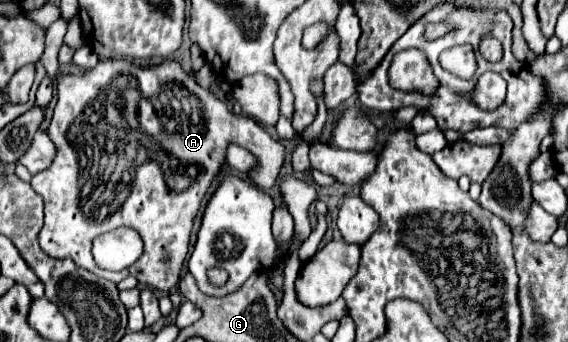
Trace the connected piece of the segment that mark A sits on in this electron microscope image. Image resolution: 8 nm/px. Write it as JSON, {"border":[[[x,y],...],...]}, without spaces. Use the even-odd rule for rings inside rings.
{"border":[[[62,18],[47,28],[45,50],[41,57],[47,75],[57,78],[59,98],[49,124],[49,136],[57,146],[57,158],[53,160],[51,168],[31,178],[33,190],[37,190],[45,202],[45,224],[39,232],[39,246],[51,258],[71,258],[77,266],[117,282],[117,274],[95,266],[91,240],[113,228],[129,226],[139,232],[145,244],[142,256],[127,268],[130,275],[139,283],[148,283],[149,288],[169,292],[181,278],[181,266],[189,250],[193,218],[207,188],[211,186],[211,180],[219,174],[225,162],[225,150],[229,142],[237,142],[257,156],[259,166],[251,172],[251,180],[259,188],[273,188],[277,184],[285,148],[281,142],[271,140],[271,134],[261,130],[261,126],[249,116],[233,114],[229,104],[215,98],[209,90],[203,90],[181,68],[181,64],[173,60],[149,68],[129,64],[127,60],[101,60],[93,70],[81,76],[61,74],[58,71],[58,53],[66,31],[67,24]]]}

